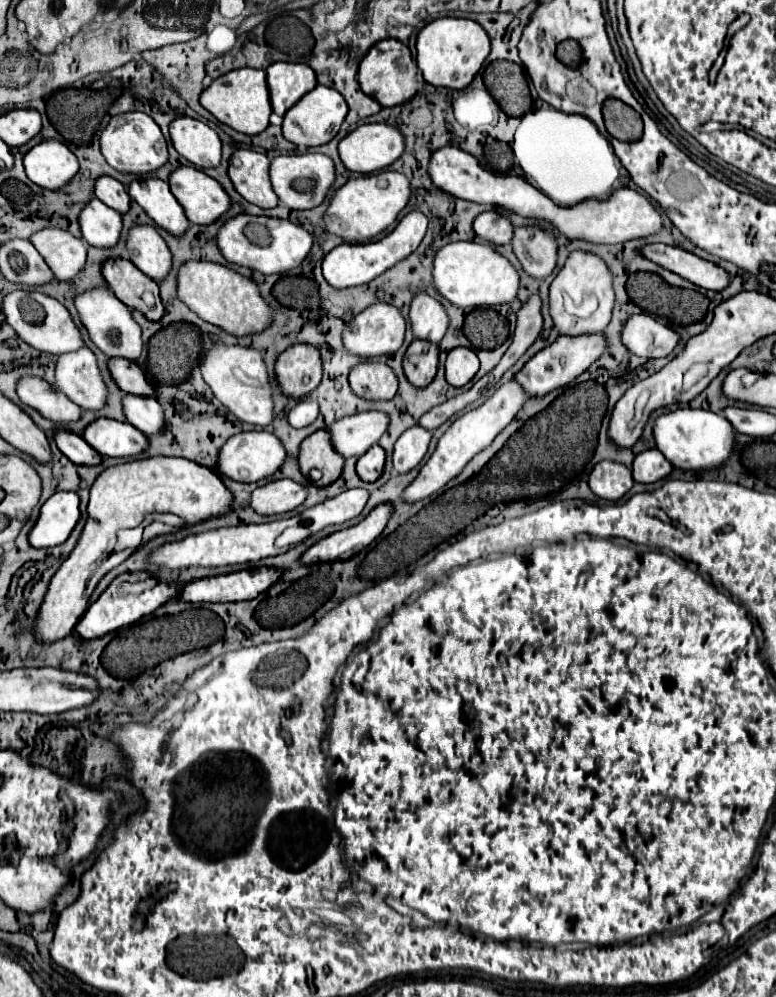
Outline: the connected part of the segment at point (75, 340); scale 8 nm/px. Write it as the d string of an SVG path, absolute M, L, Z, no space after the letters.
M17 289L17 291L11 291L11 293L7 293L3 297L1 311L5 315L5 323L9 323L15 329L15 333L27 345L31 345L31 347L35 347L39 351L61 355L61 353L67 353L67 351L83 347L81 333L79 333L77 325L71 321L69 311L57 299L53 299L49 295L43 295L39 291Z

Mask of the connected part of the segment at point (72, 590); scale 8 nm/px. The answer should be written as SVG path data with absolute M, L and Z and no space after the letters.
M149 457L105 469L91 487L91 499L87 507L89 519L83 535L71 557L65 559L59 571L53 575L49 591L39 607L33 627L35 639L41 643L55 643L71 635L103 575L107 575L133 553L133 549L125 549L121 553L115 551L115 533L119 529L139 527L149 513L173 513L191 525L193 521L205 521L205 517L225 513L225 509L229 509L229 501L233 501L233 497L229 497L229 489L225 489L223 481L209 467L201 467L187 459Z

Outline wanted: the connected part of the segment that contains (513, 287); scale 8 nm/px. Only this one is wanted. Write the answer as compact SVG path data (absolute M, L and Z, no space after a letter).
M455 241L445 245L433 261L433 285L455 307L483 307L511 303L517 297L519 275L513 265L501 257L491 245L473 241Z

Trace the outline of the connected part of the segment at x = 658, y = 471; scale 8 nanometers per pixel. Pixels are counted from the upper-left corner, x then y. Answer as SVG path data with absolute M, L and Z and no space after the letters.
M647 449L645 453L639 453L633 461L633 479L637 483L655 483L659 479L665 479L671 473L673 465L663 457L659 449Z

